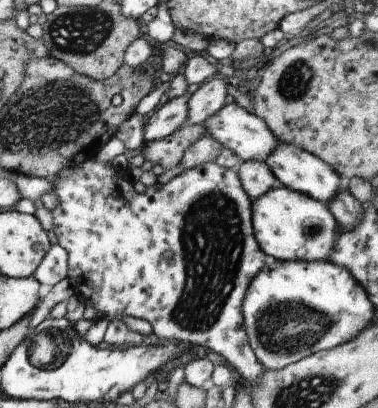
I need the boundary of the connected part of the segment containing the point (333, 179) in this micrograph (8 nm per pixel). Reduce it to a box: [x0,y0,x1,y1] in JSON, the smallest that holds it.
[265,140,346,202]

